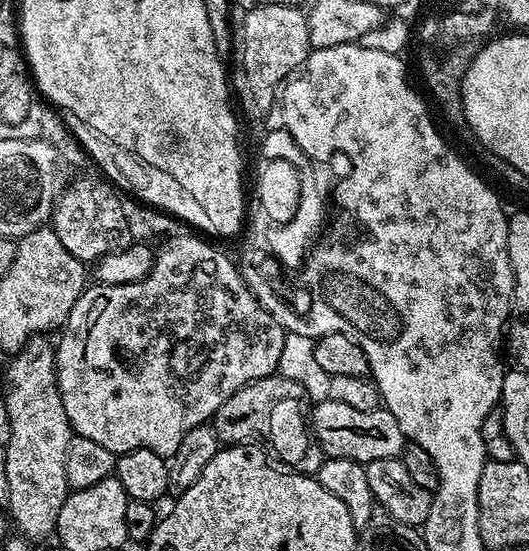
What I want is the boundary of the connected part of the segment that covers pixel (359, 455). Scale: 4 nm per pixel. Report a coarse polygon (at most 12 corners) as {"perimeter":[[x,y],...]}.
{"perimeter":[[328,398],[309,426],[328,458],[400,457],[401,424],[385,408]]}

